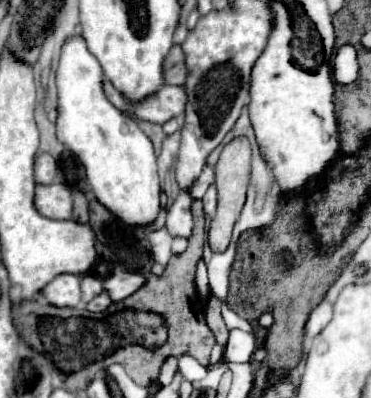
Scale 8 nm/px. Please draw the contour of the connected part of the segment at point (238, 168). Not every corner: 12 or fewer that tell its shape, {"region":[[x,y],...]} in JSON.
{"region":[[235,137],[215,165],[219,205],[209,227],[225,251],[245,205],[251,145]]}

